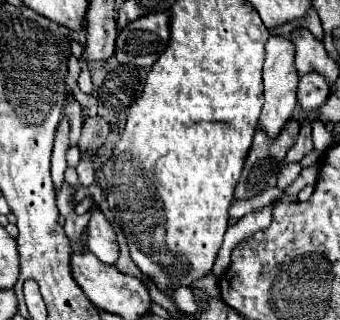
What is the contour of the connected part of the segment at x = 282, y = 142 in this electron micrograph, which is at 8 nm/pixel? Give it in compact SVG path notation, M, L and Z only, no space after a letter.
M295 117L289 119L281 133L273 139L263 129L257 129L241 179L235 189L235 199L251 199L265 189L269 177L277 175L277 171L281 169L287 151L297 141L297 135L299 121Z

